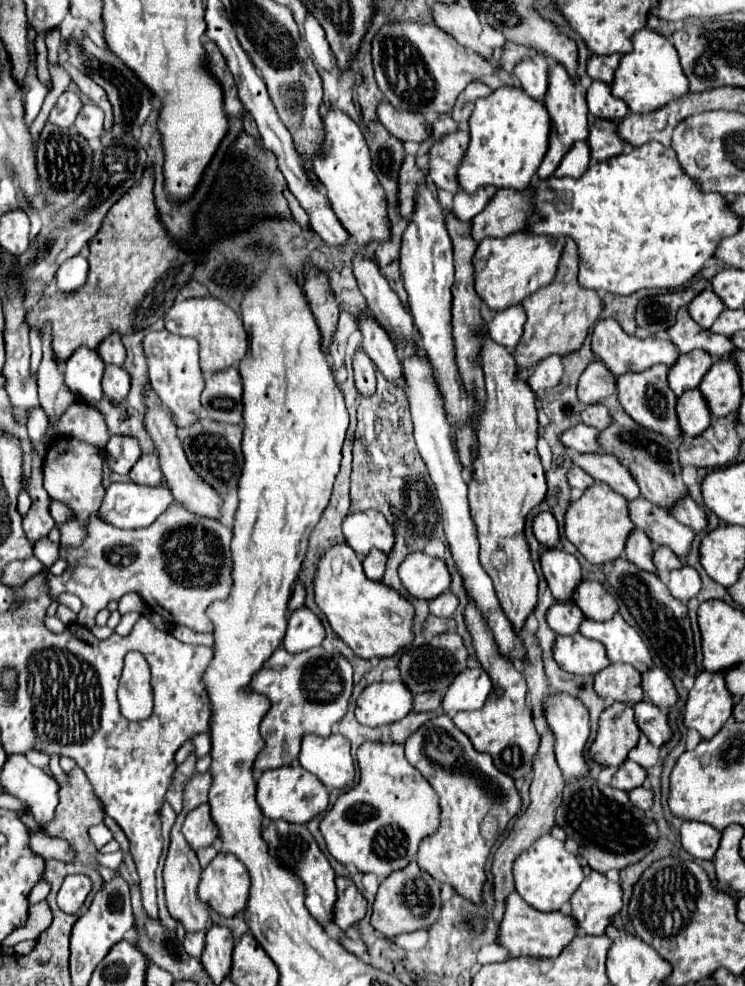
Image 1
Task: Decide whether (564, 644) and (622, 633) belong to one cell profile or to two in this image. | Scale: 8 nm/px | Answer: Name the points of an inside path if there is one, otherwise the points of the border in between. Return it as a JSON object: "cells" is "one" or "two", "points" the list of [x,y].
{"cells":"two","points":[[578,632],[581,635],[585,635],[585,637],[589,637],[589,639],[602,643],[602,646],[605,646],[606,658],[609,659],[610,663]]}

